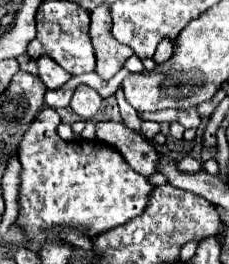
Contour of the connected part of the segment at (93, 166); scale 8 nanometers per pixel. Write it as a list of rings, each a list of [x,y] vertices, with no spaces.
[[[41,109],[19,145],[23,171],[17,223],[21,229],[33,237],[39,231],[51,233],[51,227],[59,223],[93,237],[139,217],[149,205],[153,189],[149,179],[129,169],[121,153],[101,141],[63,141],[57,135],[60,122],[55,109]]]

